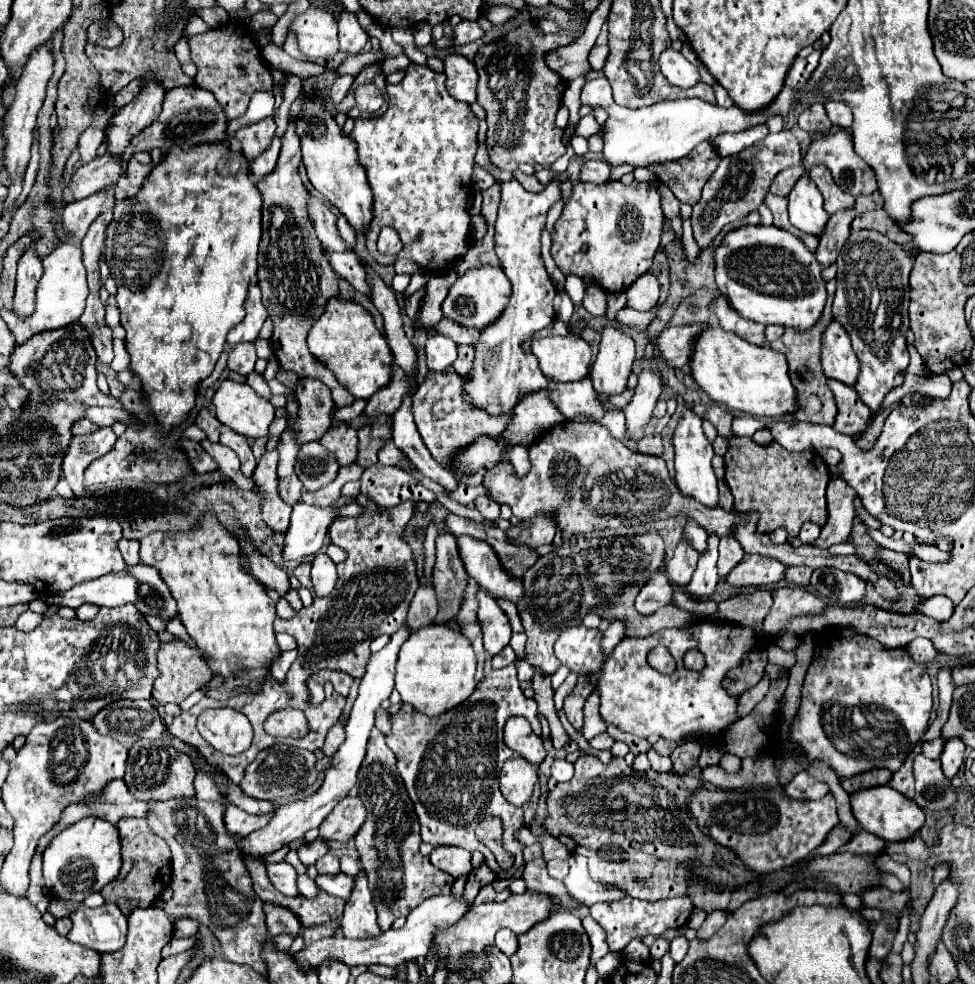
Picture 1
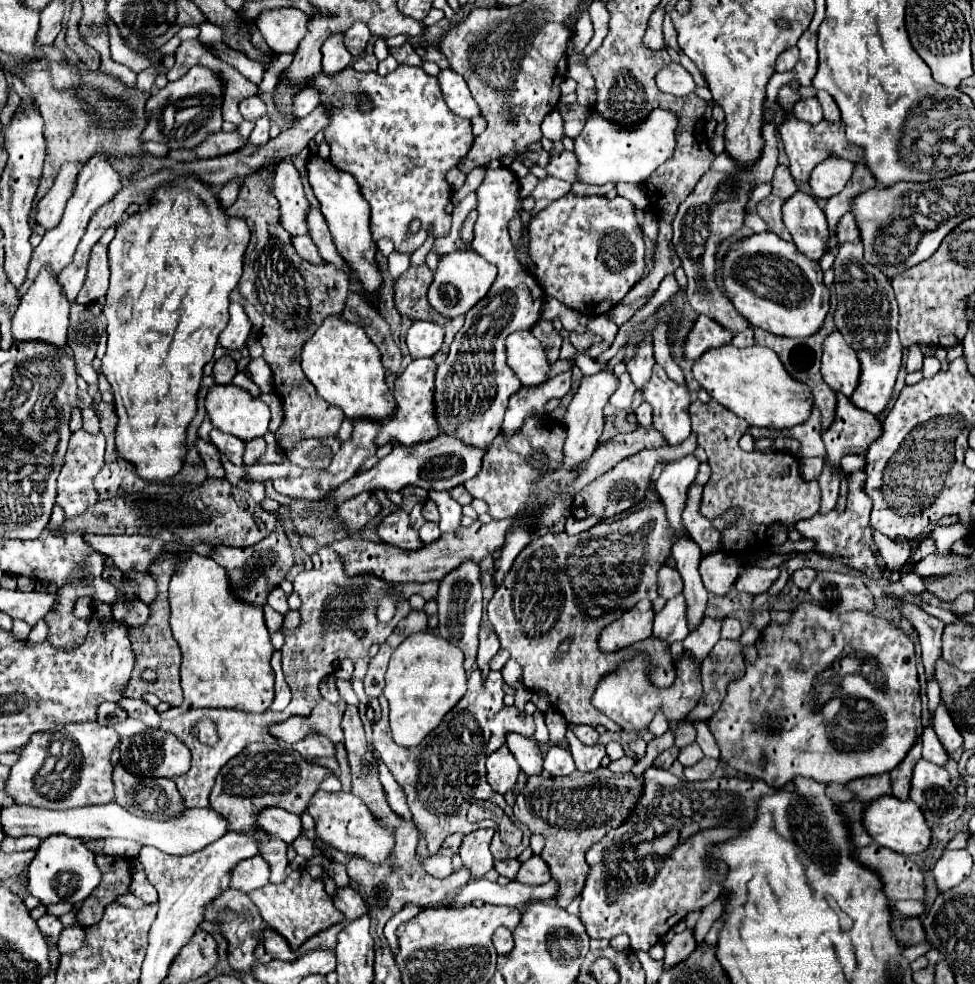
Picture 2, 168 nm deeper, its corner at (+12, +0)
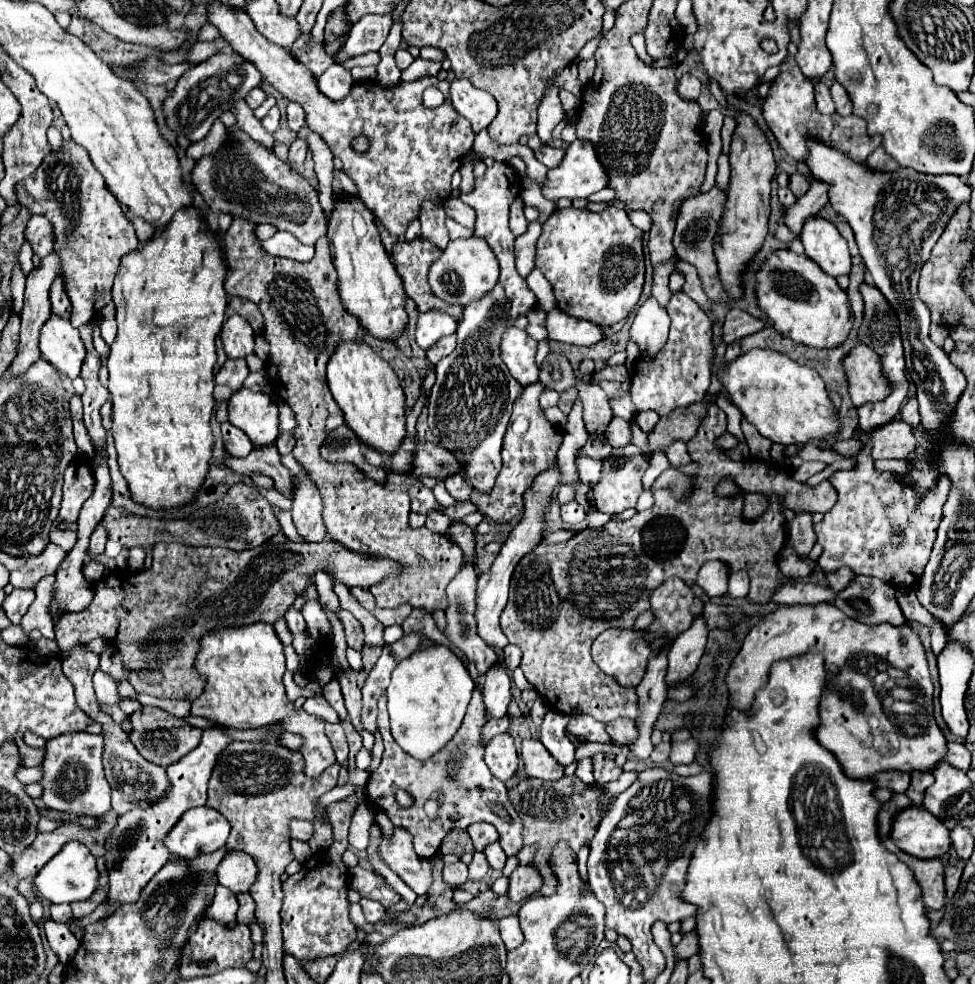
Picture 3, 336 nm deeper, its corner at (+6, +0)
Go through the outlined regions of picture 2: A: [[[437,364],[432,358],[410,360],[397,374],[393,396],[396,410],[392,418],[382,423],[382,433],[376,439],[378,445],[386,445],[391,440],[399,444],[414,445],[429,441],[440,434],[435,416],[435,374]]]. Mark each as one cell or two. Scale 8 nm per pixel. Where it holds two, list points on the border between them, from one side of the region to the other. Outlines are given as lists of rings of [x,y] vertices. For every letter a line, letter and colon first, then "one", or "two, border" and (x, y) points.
A: one

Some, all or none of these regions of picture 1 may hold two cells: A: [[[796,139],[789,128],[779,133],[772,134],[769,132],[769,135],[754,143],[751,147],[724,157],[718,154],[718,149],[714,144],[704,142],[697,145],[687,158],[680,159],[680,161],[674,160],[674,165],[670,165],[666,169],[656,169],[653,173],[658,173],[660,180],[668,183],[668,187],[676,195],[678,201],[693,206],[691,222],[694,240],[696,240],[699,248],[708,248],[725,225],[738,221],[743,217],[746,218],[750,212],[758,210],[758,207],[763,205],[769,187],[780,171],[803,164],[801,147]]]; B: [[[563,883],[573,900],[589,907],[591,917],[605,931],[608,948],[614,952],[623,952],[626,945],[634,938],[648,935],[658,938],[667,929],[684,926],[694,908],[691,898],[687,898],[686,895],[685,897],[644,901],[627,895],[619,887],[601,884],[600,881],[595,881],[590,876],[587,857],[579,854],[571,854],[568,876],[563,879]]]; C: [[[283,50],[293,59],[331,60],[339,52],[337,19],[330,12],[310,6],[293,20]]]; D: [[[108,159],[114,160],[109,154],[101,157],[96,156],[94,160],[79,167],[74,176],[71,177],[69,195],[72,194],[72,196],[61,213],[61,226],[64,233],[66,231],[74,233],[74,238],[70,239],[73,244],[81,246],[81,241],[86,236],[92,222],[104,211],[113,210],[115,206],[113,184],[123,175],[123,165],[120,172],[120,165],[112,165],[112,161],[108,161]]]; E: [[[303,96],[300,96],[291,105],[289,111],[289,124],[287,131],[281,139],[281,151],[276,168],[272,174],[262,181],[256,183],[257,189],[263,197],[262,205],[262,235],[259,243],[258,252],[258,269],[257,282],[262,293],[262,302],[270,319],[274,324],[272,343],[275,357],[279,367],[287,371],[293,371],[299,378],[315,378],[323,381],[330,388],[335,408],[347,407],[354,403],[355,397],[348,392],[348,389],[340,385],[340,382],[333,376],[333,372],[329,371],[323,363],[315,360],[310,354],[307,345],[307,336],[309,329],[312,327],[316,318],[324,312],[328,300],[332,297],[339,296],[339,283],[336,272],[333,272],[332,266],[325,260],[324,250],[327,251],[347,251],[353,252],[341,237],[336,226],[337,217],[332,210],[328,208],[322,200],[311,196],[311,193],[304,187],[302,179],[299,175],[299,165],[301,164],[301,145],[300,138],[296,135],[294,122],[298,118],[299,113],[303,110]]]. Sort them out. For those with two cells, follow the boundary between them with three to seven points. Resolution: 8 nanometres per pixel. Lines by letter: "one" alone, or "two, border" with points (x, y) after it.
A: two, border (721, 157), (713, 173), (701, 188), (700, 197), (693, 206)
B: two, border (627, 895), (619, 900), (598, 902), (589, 907)
C: two, border (290, 30), (296, 37), (298, 48), (309, 58)
D: two, border (112, 184), (110, 183), (82, 199), (71, 199)
E: two, border (310, 195), (307, 198), (307, 214), (323, 250)

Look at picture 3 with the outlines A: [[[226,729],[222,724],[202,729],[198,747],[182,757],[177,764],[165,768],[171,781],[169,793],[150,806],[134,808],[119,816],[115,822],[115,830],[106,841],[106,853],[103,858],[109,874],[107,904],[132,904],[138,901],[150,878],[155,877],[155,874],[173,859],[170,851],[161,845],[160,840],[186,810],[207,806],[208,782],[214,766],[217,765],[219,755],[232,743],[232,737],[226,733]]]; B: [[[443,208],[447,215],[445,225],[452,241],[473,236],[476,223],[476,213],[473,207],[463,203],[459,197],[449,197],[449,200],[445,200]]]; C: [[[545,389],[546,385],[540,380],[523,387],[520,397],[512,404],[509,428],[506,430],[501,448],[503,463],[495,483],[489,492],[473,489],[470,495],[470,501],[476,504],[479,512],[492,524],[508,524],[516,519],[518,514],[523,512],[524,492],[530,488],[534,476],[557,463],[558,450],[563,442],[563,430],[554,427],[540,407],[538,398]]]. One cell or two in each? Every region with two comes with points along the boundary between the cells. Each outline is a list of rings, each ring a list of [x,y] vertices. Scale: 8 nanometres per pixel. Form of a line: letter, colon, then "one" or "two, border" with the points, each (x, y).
A: one
B: two, border (447, 217), (453, 218), (472, 230)
C: one

